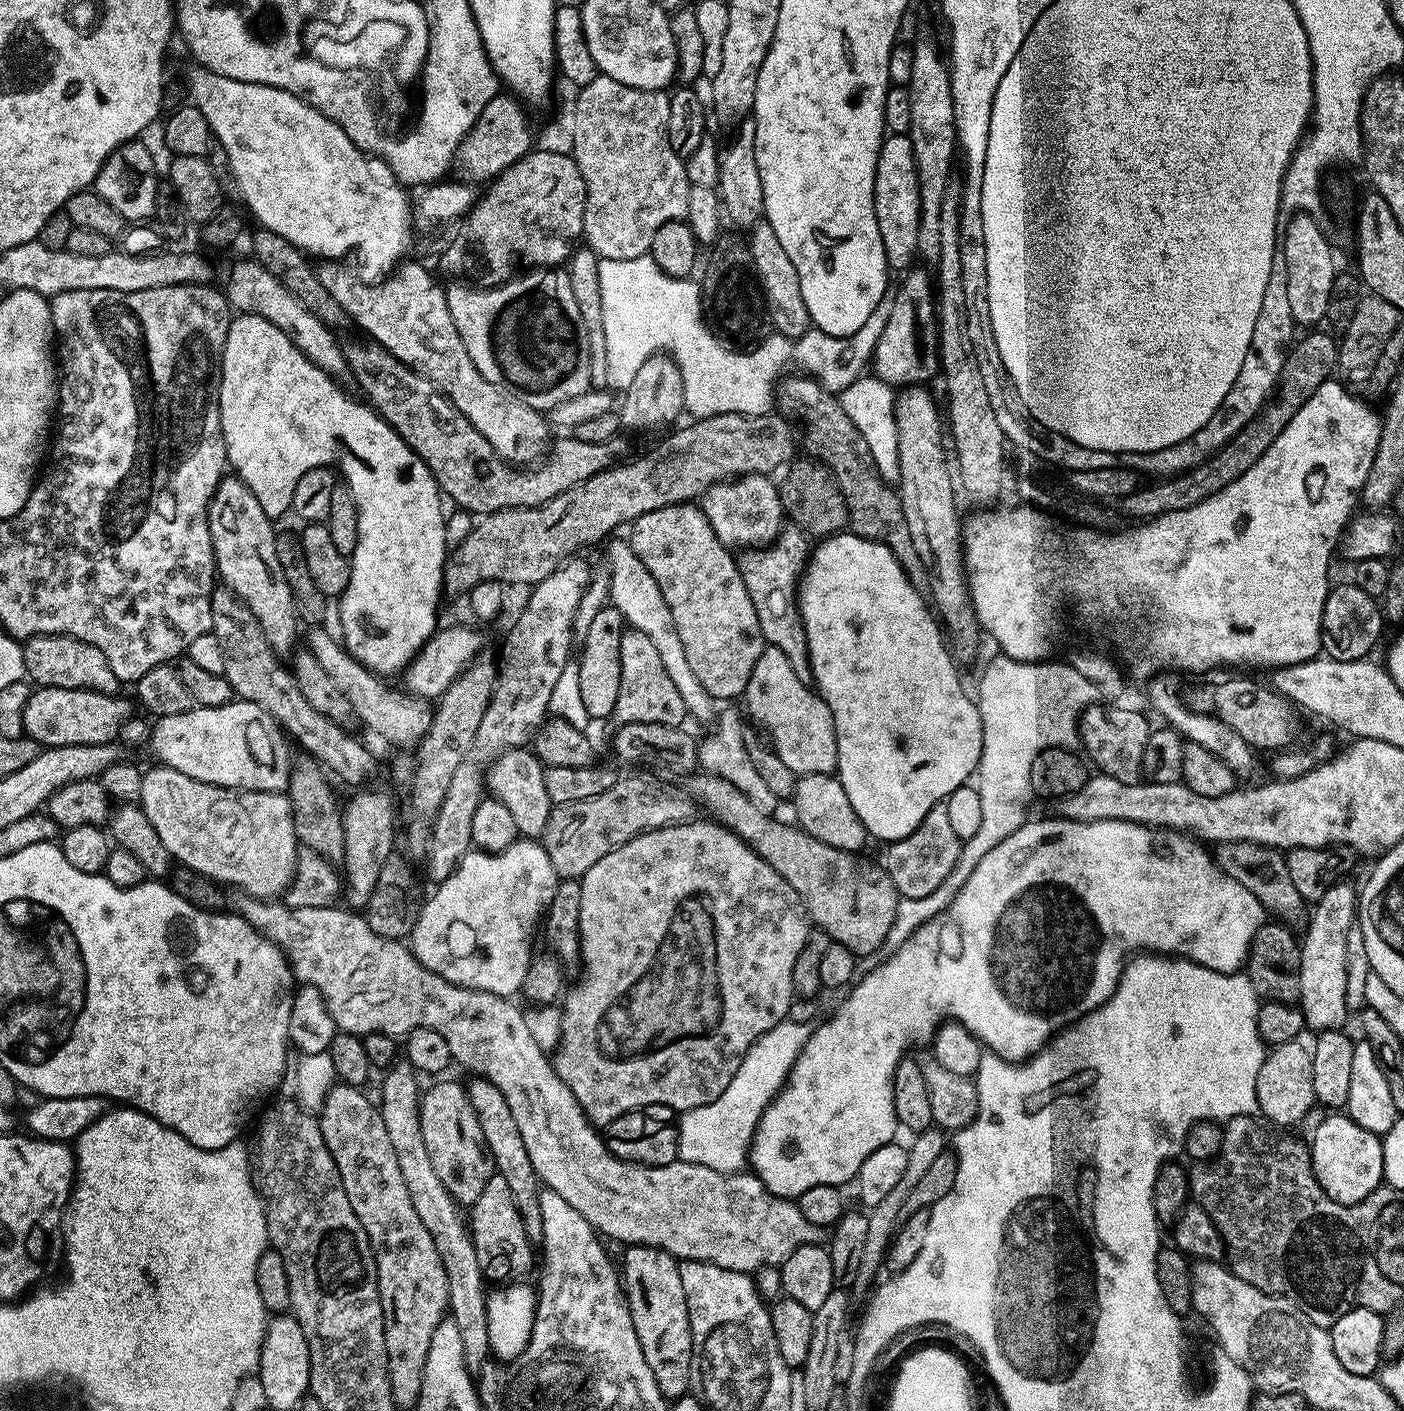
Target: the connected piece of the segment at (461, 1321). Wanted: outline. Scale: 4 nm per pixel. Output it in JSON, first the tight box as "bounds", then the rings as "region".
{"bounds":[378,1058,489,1375],"region":[[[397,1058],[383,1073],[384,1081],[380,1084],[380,1100],[378,1107],[382,1114],[382,1122],[386,1122],[386,1130],[390,1134],[390,1143],[394,1145],[394,1155],[398,1157],[398,1167],[402,1170],[402,1178],[406,1182],[406,1190],[410,1190],[410,1203],[414,1205],[422,1226],[430,1231],[430,1238],[437,1247],[438,1258],[445,1267],[447,1278],[447,1294],[450,1318],[458,1326],[462,1337],[463,1362],[469,1373],[479,1375],[482,1366],[489,1359],[488,1324],[488,1288],[478,1264],[477,1251],[474,1250],[471,1231],[460,1216],[461,1207],[442,1186],[438,1174],[434,1174],[434,1166],[430,1163],[430,1154],[426,1150],[426,1142],[420,1129],[420,1101],[422,1099],[421,1077],[409,1060]]]}

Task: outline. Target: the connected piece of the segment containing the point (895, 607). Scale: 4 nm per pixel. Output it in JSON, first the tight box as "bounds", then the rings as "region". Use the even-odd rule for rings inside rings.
{"bounds":[798,530,980,842],"region":[[[848,530],[817,544],[811,549],[798,595],[810,650],[812,684],[834,718],[838,738],[835,775],[869,837],[877,836],[883,842],[901,840],[936,803],[969,783],[979,769],[980,706],[960,685],[958,665],[948,651],[945,633],[929,601],[917,594],[898,558],[885,544],[854,536]]]}

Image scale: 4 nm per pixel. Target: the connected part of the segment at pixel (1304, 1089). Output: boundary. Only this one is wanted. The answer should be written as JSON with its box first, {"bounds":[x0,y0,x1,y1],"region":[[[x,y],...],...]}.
{"bounds":[1256,1039,1316,1125],"region":[[[1299,1039],[1275,1045],[1265,1055],[1262,1070],[1258,1070],[1256,1093],[1258,1094],[1258,1106],[1260,1107],[1259,1115],[1269,1125],[1296,1124],[1316,1104],[1314,1081],[1310,1070],[1312,1050],[1307,1043],[1305,1045],[1304,1043],[1303,1039]]]}

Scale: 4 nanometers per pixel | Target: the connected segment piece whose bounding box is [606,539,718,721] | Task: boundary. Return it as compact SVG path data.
M627 539L607 541L608 560L612 565L606 569L608 577L608 595L611 607L624 615L627 627L642 630L642 634L650 637L650 642L658 649L662 657L662 666L666 666L666 674L670 674L670 682L674 682L678 694L682 694L682 702L686 706L688 716L696 720L711 721L717 715L718 704L698 682L690 661L686 658L686 649L682 647L682 638L678 638L678 626L674 626L674 614L670 614L670 606L666 606L666 598L662 590L658 590L658 582L654 582L654 574L642 566L638 554L634 554L631 543Z

